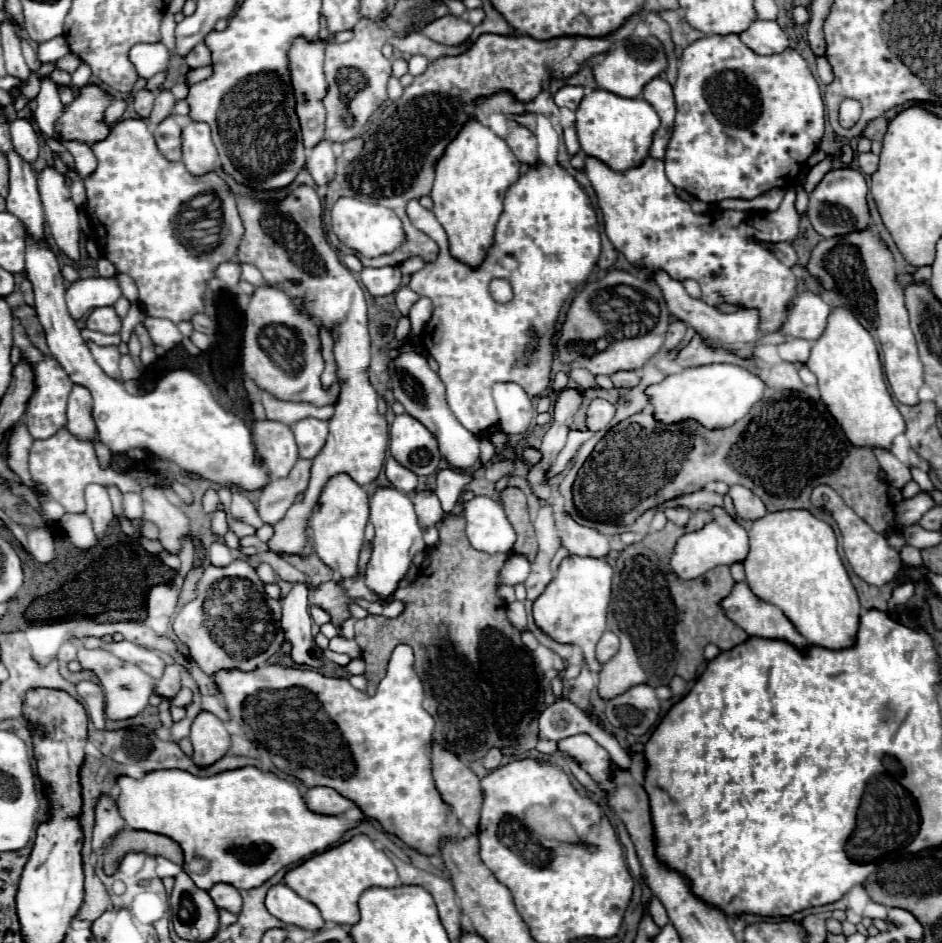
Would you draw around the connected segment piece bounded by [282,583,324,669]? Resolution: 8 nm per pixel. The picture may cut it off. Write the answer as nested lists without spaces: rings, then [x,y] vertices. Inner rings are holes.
[[[296,583],[292,591],[282,599],[282,629],[286,641],[292,645],[290,657],[294,665],[306,665],[312,669],[322,667],[322,653],[314,647],[312,641],[312,619],[308,613],[308,587]]]

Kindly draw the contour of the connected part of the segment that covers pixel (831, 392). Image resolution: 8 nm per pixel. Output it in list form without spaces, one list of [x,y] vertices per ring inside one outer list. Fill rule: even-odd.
[[[840,307],[830,313],[826,331],[812,347],[806,365],[818,377],[822,403],[834,415],[850,443],[856,447],[890,449],[894,437],[904,433],[906,423],[888,393],[876,343],[848,309]]]

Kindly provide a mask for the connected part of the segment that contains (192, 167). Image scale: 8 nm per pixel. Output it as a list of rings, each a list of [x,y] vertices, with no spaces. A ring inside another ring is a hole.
[[[188,123],[182,131],[182,161],[192,175],[218,169],[218,151],[206,123]]]

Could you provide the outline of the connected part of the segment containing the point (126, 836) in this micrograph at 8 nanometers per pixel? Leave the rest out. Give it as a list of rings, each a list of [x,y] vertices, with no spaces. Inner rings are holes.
[[[124,829],[120,831],[108,845],[106,845],[106,859],[104,859],[104,871],[112,875],[118,869],[118,863],[126,853],[148,853],[148,855],[160,855],[170,859],[176,865],[182,865],[182,849],[176,841],[164,835],[148,833],[148,831],[134,831]]]

